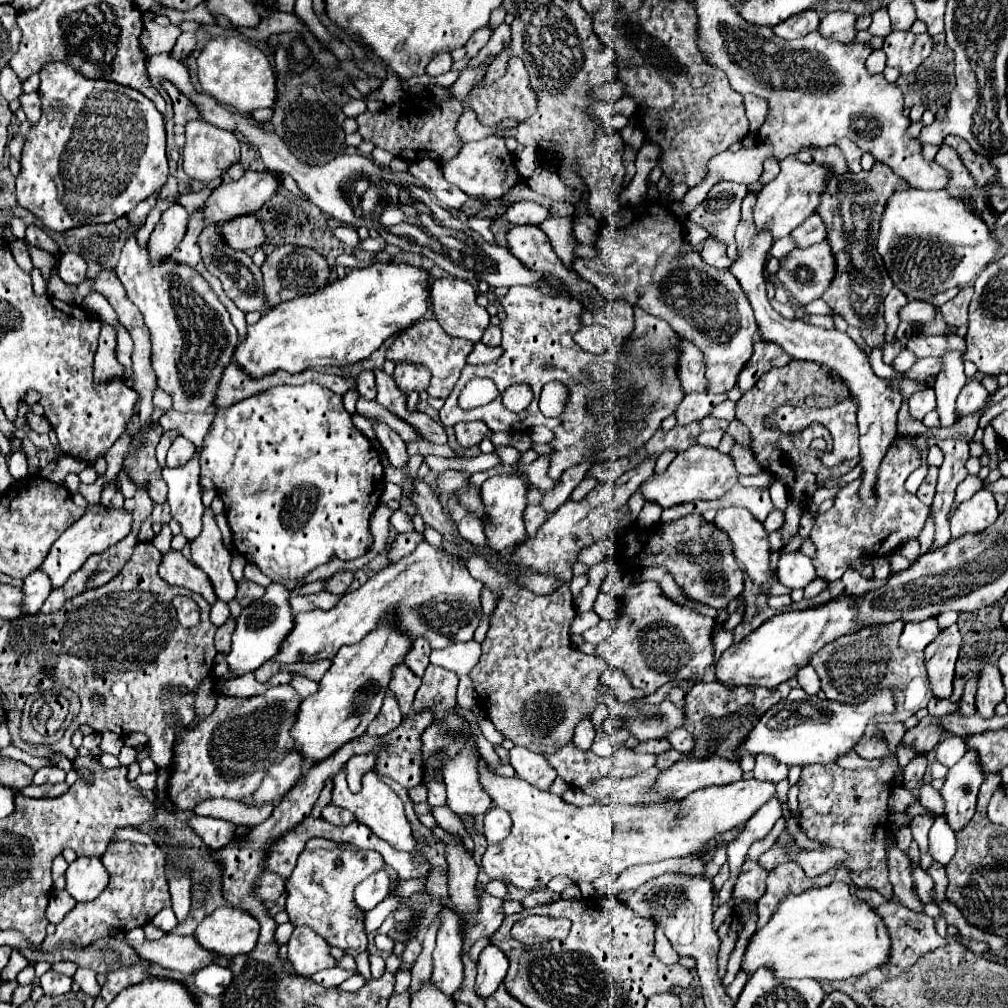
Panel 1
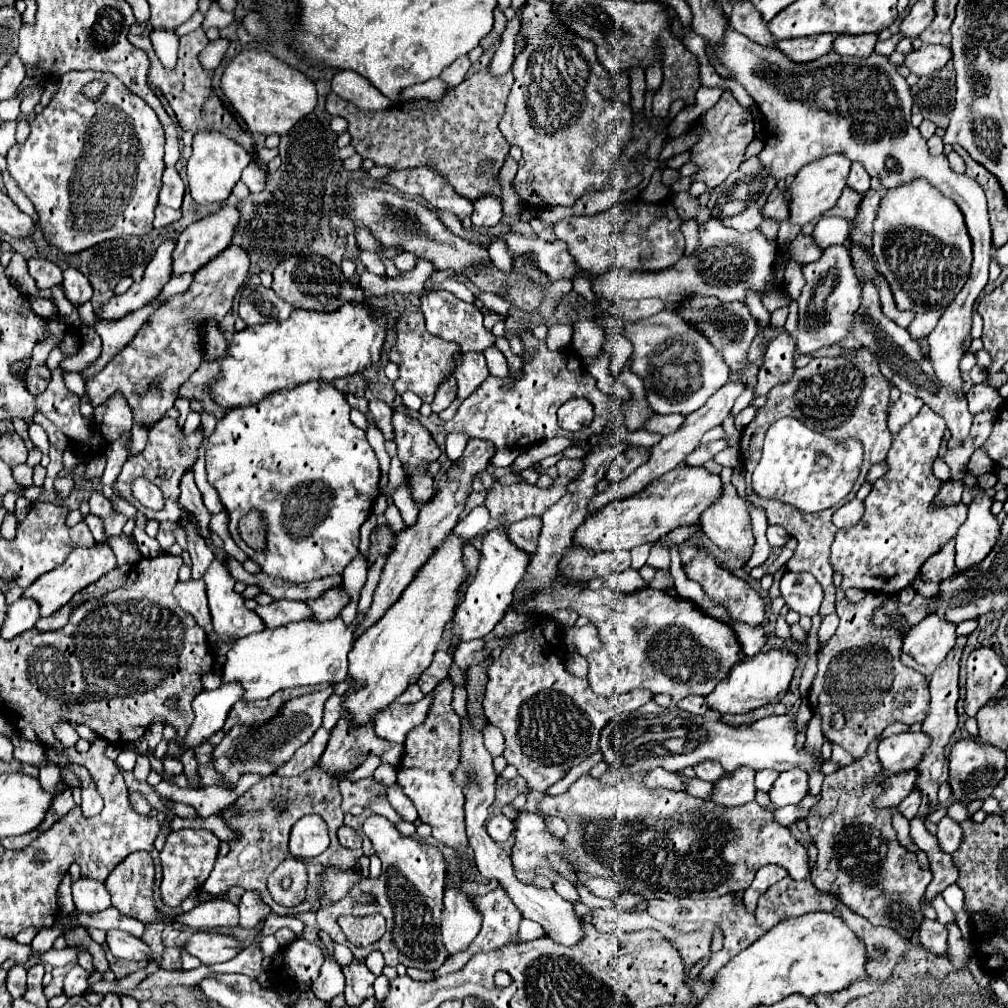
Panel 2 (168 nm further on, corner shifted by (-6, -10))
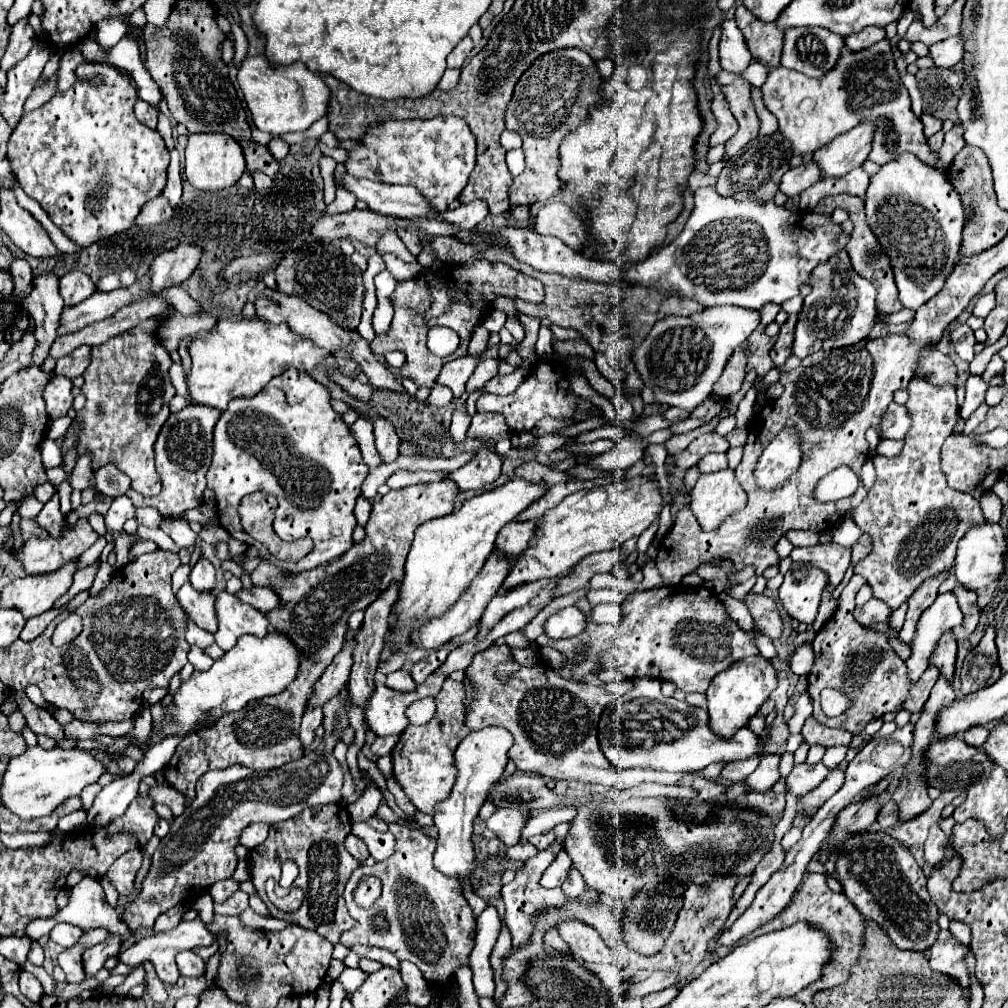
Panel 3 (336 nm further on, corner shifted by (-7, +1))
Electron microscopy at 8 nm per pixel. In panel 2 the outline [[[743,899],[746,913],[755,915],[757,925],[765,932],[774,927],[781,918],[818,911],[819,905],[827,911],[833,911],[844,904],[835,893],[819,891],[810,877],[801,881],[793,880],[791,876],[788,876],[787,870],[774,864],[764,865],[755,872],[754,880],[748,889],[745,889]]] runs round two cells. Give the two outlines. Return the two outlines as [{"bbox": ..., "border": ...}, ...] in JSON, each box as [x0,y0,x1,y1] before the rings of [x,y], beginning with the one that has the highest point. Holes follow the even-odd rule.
[{"bbox":[743,865,788,915],"border":[[[764,865],[755,872],[755,877],[748,889],[743,894],[746,913],[755,915],[757,912],[758,901],[761,895],[772,885],[779,883],[785,877],[788,877],[788,871],[780,865]]]},{"bbox":[755,876,843,932],"border":[[[788,876],[761,895],[755,917],[759,928],[767,932],[781,918],[818,911],[819,905],[827,911],[833,911],[843,904],[835,893],[819,891],[810,877],[797,881]]]}]

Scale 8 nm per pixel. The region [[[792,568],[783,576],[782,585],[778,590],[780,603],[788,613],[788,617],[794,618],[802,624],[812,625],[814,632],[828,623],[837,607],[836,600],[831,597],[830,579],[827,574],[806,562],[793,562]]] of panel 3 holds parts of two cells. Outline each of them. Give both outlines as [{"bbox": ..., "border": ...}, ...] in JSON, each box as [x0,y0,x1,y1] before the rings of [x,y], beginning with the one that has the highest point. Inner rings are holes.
[{"bbox":[777,562,830,626],"border":[[[793,562],[791,567],[777,594],[788,617],[810,626],[818,615],[822,593],[830,579],[810,563]]]},{"bbox":[812,585,837,632],"border":[[[826,585],[819,604],[818,615],[816,616],[814,623],[812,624],[814,632],[819,632],[822,626],[828,623],[828,620],[832,618],[835,608],[837,607],[836,600],[831,597],[830,593],[830,585]]]}]

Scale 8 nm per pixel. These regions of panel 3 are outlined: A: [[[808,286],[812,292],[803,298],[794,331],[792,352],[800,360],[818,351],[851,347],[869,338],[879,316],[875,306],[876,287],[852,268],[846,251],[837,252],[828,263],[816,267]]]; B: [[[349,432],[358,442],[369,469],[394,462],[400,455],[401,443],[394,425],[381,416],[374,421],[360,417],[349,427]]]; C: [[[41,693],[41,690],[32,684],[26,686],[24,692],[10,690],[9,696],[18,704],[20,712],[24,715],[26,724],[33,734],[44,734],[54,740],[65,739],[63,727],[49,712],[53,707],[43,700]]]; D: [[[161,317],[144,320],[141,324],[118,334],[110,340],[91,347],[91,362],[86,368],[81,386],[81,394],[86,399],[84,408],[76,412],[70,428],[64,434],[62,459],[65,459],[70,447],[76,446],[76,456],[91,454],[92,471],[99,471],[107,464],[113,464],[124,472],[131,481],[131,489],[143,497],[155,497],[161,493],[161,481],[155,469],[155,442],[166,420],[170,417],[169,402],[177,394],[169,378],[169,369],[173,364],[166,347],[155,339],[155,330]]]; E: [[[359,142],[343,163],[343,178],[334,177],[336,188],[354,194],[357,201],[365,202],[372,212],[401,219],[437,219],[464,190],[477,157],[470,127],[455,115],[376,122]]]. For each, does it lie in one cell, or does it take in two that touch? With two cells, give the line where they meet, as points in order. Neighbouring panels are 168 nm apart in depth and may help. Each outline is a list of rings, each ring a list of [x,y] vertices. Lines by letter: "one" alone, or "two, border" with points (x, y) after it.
A: one
B: two, border (373, 421), (374, 445), (382, 463)
C: two, border (23, 692), (35, 704), (44, 707), (48, 711)
D: one
E: two, border (345, 173), (385, 183), (412, 186), (438, 213)

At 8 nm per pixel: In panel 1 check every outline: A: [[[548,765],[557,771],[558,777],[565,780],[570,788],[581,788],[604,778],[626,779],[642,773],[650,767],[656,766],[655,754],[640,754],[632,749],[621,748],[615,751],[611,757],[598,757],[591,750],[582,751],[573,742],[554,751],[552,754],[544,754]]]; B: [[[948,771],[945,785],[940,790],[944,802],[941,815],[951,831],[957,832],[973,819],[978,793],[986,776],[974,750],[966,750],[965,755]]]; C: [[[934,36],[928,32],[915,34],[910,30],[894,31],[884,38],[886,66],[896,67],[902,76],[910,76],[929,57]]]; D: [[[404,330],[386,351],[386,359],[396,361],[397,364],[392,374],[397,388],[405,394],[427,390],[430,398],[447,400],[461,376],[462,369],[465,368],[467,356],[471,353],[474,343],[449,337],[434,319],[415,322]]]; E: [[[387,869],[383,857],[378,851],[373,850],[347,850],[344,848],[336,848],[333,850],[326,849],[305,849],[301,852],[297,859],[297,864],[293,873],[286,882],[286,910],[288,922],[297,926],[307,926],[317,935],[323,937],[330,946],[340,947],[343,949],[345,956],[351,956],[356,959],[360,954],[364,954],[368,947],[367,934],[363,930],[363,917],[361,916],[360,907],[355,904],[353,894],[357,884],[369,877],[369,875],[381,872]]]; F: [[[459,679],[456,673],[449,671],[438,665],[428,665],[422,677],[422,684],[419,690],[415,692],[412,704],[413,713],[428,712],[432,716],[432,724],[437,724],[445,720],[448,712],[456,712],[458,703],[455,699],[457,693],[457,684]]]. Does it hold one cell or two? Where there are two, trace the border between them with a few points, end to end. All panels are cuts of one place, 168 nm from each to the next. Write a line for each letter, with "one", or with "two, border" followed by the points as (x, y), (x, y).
A: one
B: one
C: one
D: two, border (396, 363), (399, 361), (422, 363), (431, 375), (426, 389)
E: one
F: one

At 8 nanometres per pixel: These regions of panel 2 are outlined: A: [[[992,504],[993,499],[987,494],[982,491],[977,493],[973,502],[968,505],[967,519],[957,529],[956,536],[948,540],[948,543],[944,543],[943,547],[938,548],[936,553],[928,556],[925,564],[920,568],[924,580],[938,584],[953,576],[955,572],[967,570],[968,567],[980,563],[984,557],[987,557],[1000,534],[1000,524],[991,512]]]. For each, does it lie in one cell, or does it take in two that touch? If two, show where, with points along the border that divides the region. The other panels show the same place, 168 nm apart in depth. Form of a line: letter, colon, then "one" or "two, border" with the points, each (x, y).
A: two, border (954, 537), (954, 562), (958, 570)

